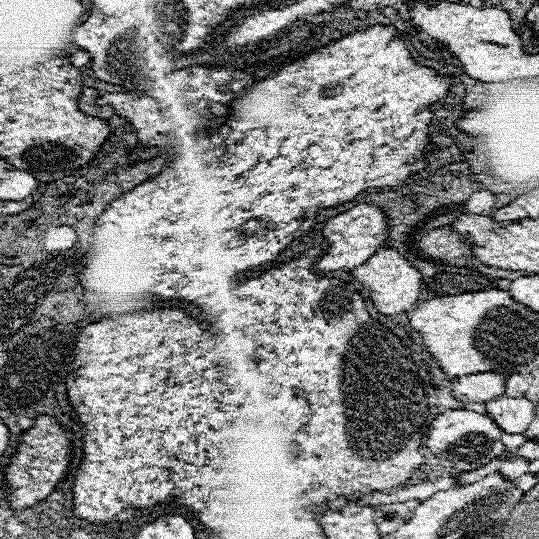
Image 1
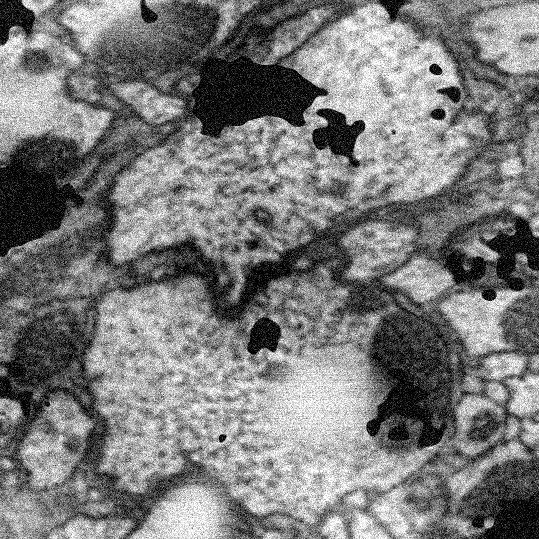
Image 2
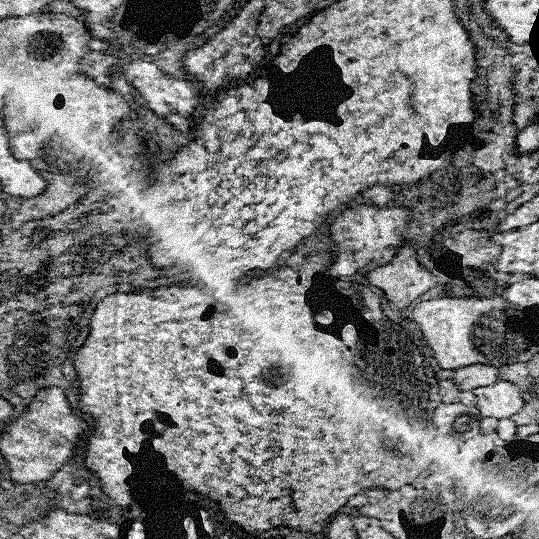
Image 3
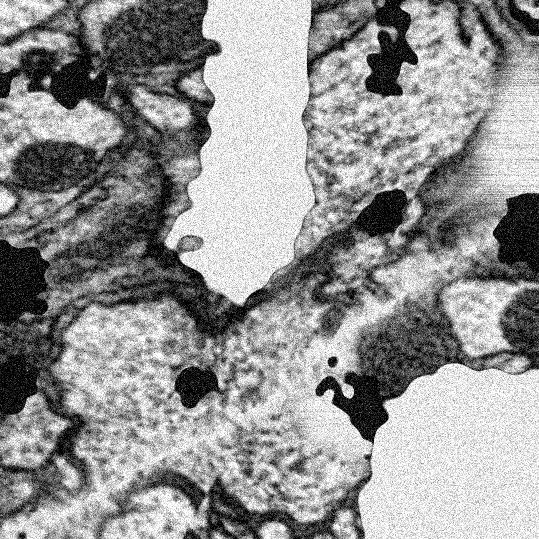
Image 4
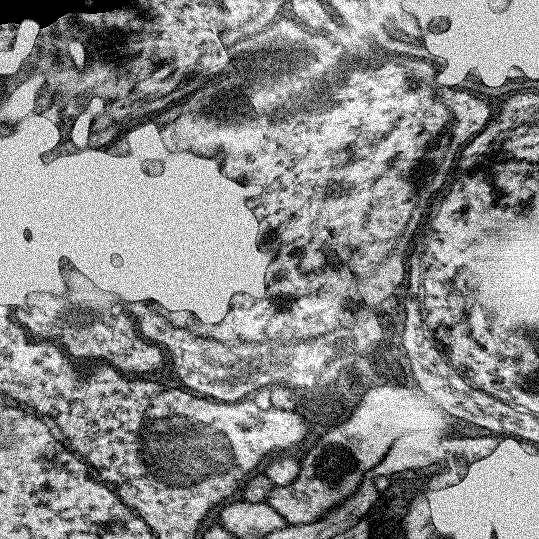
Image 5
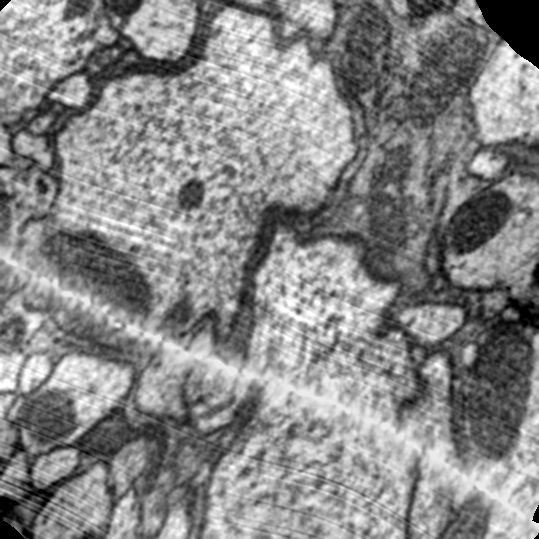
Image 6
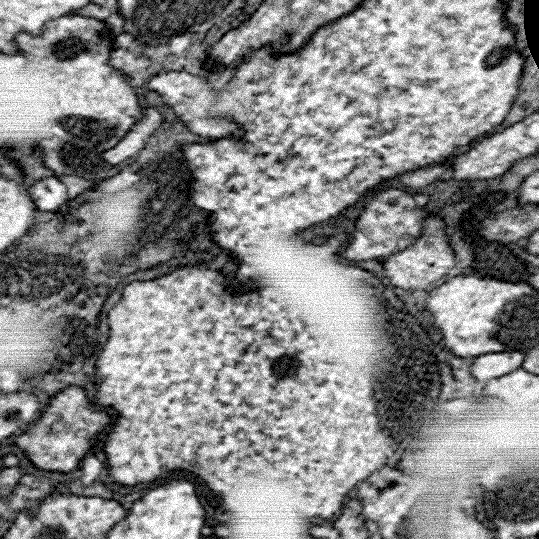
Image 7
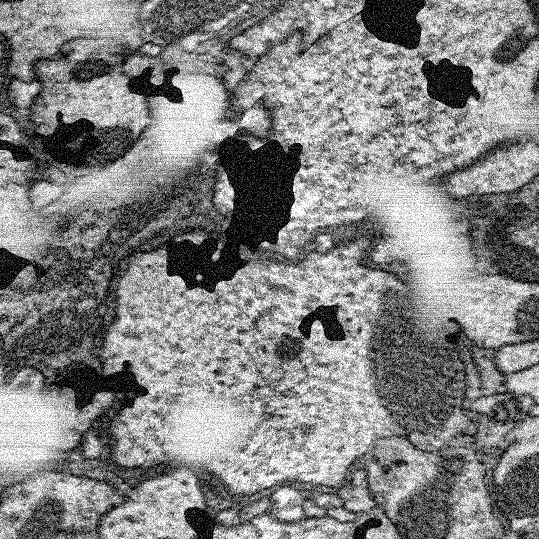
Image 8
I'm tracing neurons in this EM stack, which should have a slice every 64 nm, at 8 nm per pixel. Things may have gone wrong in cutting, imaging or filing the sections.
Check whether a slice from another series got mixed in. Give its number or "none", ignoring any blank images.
5

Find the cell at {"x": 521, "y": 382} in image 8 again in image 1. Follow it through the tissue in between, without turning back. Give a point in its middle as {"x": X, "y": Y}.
{"x": 513, "y": 415}

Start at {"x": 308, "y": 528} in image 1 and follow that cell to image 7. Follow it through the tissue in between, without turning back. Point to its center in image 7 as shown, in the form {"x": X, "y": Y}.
{"x": 351, "y": 524}

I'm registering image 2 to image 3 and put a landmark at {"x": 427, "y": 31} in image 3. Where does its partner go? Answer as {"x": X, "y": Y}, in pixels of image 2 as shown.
{"x": 422, "y": 55}

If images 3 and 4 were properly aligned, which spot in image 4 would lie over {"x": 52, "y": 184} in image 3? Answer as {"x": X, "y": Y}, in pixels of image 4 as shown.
{"x": 22, "y": 199}

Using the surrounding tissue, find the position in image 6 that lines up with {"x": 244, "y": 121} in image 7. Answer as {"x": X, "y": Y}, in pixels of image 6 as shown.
{"x": 373, "y": 355}

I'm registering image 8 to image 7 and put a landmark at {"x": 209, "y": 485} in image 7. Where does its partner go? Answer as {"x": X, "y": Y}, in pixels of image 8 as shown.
{"x": 212, "y": 476}

